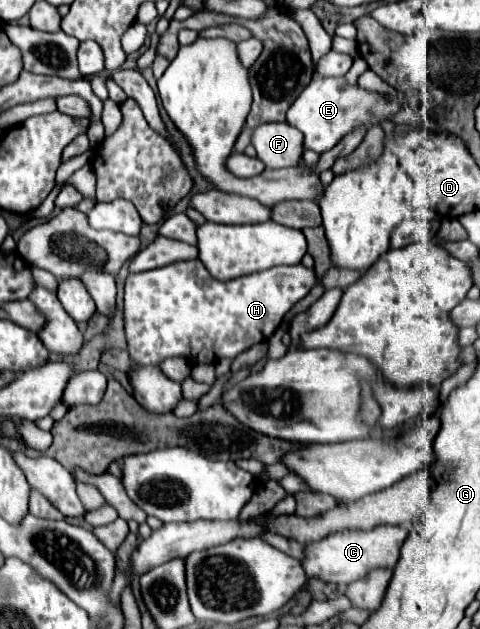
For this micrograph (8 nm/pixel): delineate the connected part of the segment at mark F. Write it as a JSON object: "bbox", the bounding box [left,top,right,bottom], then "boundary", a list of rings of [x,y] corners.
{"bbox":[252,122,304,168],"boundary":[[[286,122],[260,124],[252,134],[252,144],[266,168],[298,166],[304,152],[302,132]]]}

